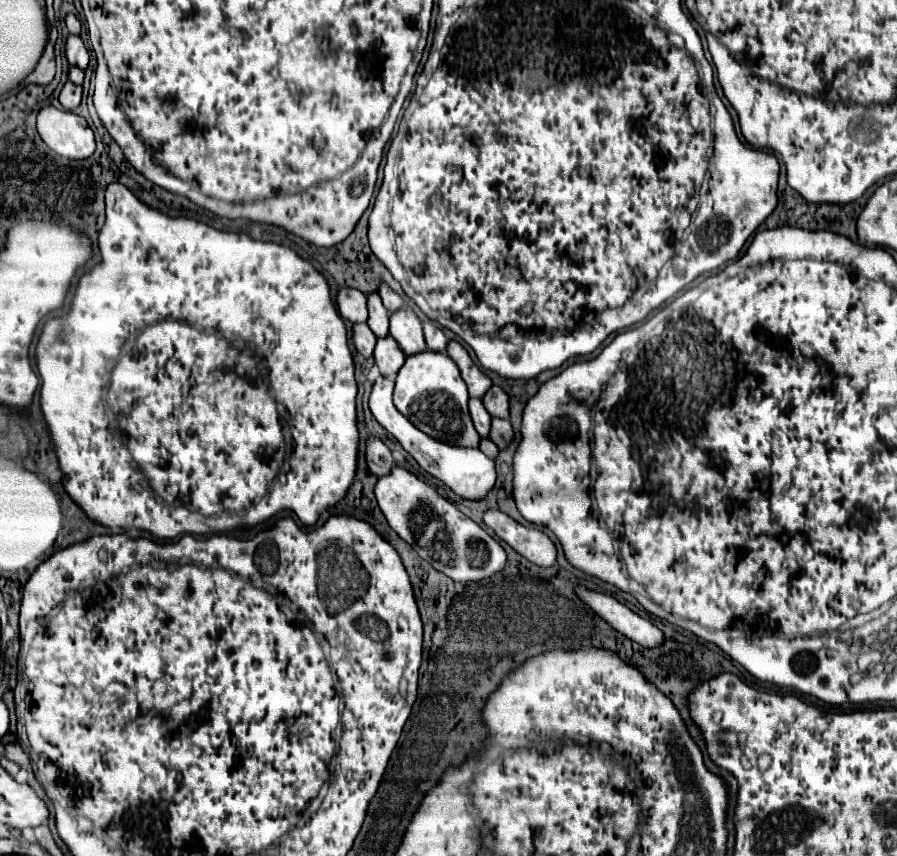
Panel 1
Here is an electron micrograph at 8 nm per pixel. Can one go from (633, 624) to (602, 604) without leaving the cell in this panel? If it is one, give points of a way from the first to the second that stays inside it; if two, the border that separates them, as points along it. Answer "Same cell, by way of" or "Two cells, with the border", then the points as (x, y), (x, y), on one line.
Same cell, by way of (618, 616)

